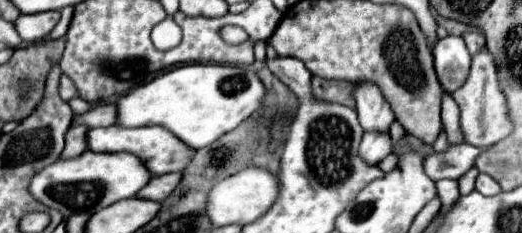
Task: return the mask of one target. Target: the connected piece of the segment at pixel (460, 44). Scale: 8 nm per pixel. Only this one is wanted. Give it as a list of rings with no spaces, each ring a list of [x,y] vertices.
[[[452,35],[440,39],[434,49],[434,65],[442,87],[448,93],[456,91],[470,71],[470,53],[466,51],[464,39]]]

